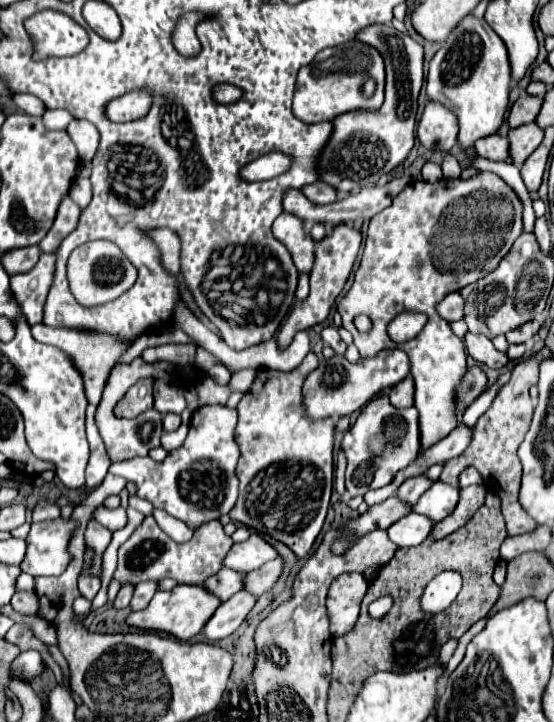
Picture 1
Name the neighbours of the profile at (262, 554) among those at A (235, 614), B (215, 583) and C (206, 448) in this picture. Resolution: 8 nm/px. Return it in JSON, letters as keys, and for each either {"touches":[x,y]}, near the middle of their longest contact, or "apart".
{"A":"apart","B":{"touches":[233,569]},"C":"apart"}

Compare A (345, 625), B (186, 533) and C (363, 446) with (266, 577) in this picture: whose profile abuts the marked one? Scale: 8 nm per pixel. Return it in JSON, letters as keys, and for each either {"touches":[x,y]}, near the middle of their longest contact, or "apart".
{"A":"apart","B":"apart","C":"apart"}

